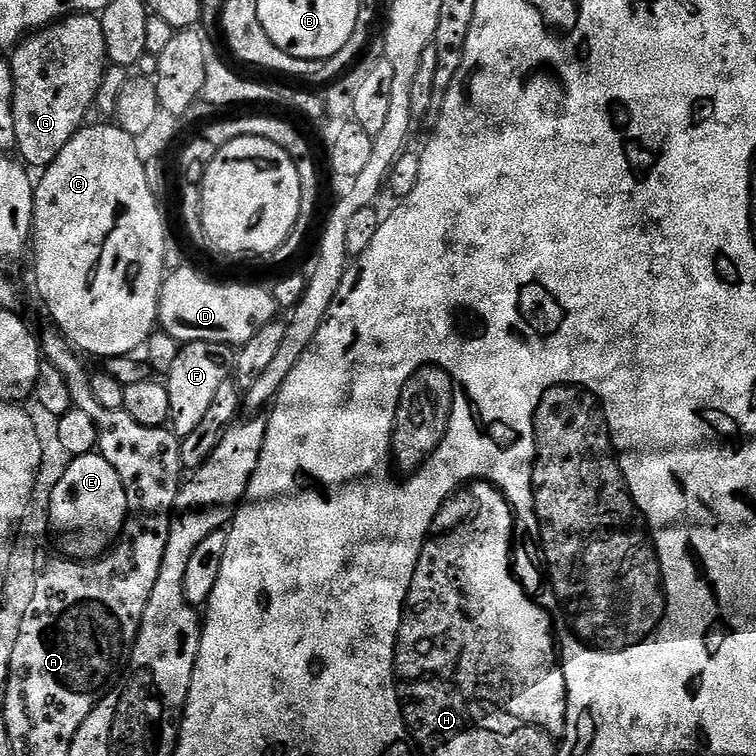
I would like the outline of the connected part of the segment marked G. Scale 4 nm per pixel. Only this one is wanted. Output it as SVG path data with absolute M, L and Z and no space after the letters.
M99 15L65 16L25 36L11 53L10 63L14 78L15 151L29 169L43 170L62 154L62 146L80 131L86 110L95 105L109 63Z

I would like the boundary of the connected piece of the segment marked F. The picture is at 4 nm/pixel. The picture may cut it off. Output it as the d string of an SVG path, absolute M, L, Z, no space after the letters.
M194 342L181 347L174 366L166 373L166 383L170 394L170 427L177 436L189 436L202 422L210 407L214 393L223 384L229 383L234 372L234 352L227 344L218 342Z

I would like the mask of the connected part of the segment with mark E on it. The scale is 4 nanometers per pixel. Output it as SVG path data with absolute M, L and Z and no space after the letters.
M96 452L75 457L50 499L50 532L60 543L59 551L69 560L81 562L103 557L119 540L127 519L126 490L114 466Z

